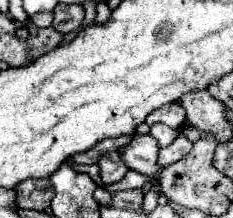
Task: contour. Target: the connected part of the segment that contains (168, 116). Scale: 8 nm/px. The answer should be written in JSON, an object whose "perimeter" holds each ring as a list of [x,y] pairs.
{"perimeter":[[[174,102],[174,104],[166,104],[166,106],[162,106],[162,108],[154,110],[154,112],[150,112],[148,118],[146,118],[146,122],[148,122],[148,124],[164,122],[164,124],[168,124],[168,126],[178,128],[178,126],[182,126],[184,118],[186,118],[184,108],[182,108],[178,102]]]}

